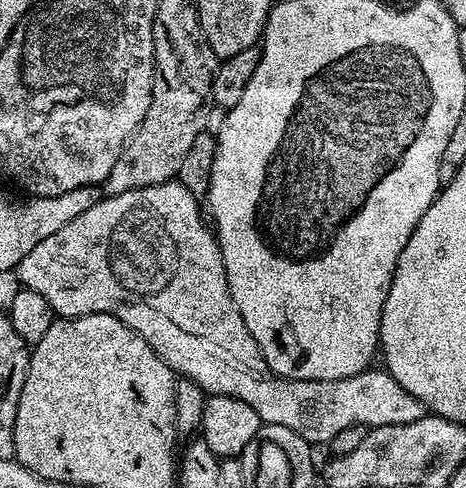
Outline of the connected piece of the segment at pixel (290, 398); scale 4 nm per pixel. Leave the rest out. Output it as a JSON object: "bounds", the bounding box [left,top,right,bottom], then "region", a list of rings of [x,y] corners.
{"bounds":[18,180,425,444],"region":[[[179,180],[101,197],[90,208],[86,208],[86,212],[82,212],[82,216],[74,216],[74,220],[70,220],[70,224],[58,228],[58,232],[54,232],[54,236],[46,236],[46,240],[42,240],[42,244],[38,244],[38,248],[34,248],[34,252],[30,252],[30,256],[26,256],[20,261],[18,277],[21,287],[46,296],[46,300],[50,300],[50,308],[53,315],[61,318],[77,318],[83,314],[109,314],[118,320],[122,320],[122,324],[126,324],[130,329],[136,330],[138,336],[142,336],[142,340],[146,340],[146,344],[150,344],[150,348],[154,348],[156,355],[173,372],[194,380],[194,384],[201,386],[205,394],[209,396],[225,394],[231,398],[242,400],[246,404],[250,404],[250,408],[254,408],[254,412],[258,412],[261,423],[269,426],[290,428],[290,432],[298,432],[298,436],[302,436],[309,444],[317,444],[316,442],[331,443],[332,438],[338,436],[338,432],[342,432],[342,428],[350,428],[351,426],[363,426],[365,428],[393,426],[394,424],[408,424],[425,417],[425,406],[414,396],[410,396],[410,392],[406,392],[406,388],[402,388],[402,384],[398,384],[398,380],[394,380],[394,376],[389,374],[387,369],[384,368],[379,368],[380,370],[369,368],[363,370],[361,374],[355,374],[349,378],[326,380],[325,382],[292,380],[291,378],[280,378],[276,375],[266,364],[266,360],[262,356],[254,336],[250,336],[250,332],[246,328],[246,324],[230,296],[222,252],[219,244],[216,242],[216,235],[210,229],[205,215],[204,218],[200,215],[200,206],[201,203],[194,196],[190,196],[190,192]]]}

